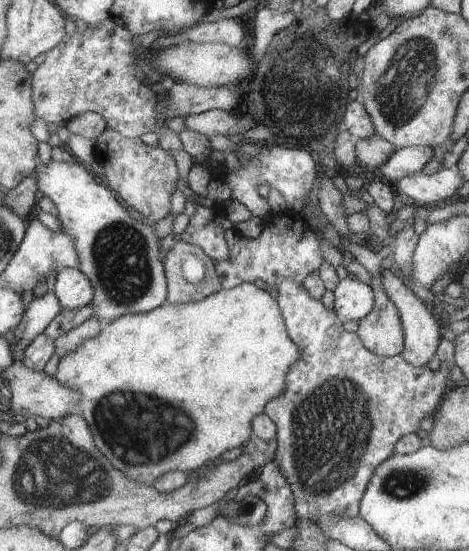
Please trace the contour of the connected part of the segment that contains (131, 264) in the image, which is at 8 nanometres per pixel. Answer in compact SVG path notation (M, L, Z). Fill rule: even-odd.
M50 160L38 166L32 173L35 175L37 189L40 189L46 197L54 202L58 209L58 219L61 221L65 232L73 236L77 245L77 252L81 256L81 266L79 270L85 272L88 279L92 281L94 299L92 304L95 315L102 324L114 322L126 314L146 313L166 304L166 277L164 277L164 267L160 261L160 247L158 239L152 231L150 225L136 223L128 215L128 211L120 205L116 195L96 183L94 175L84 169L84 165L78 165L78 161L59 162Z

